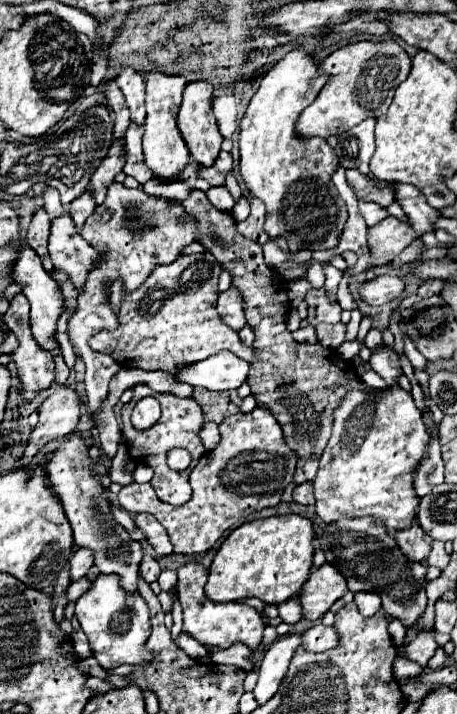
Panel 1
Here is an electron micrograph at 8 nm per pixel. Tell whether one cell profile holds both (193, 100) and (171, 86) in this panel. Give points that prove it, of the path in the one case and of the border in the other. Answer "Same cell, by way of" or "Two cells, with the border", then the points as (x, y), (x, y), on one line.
Two cells, with the border (187, 82), (177, 115), (177, 125), (190, 151), (191, 159)

